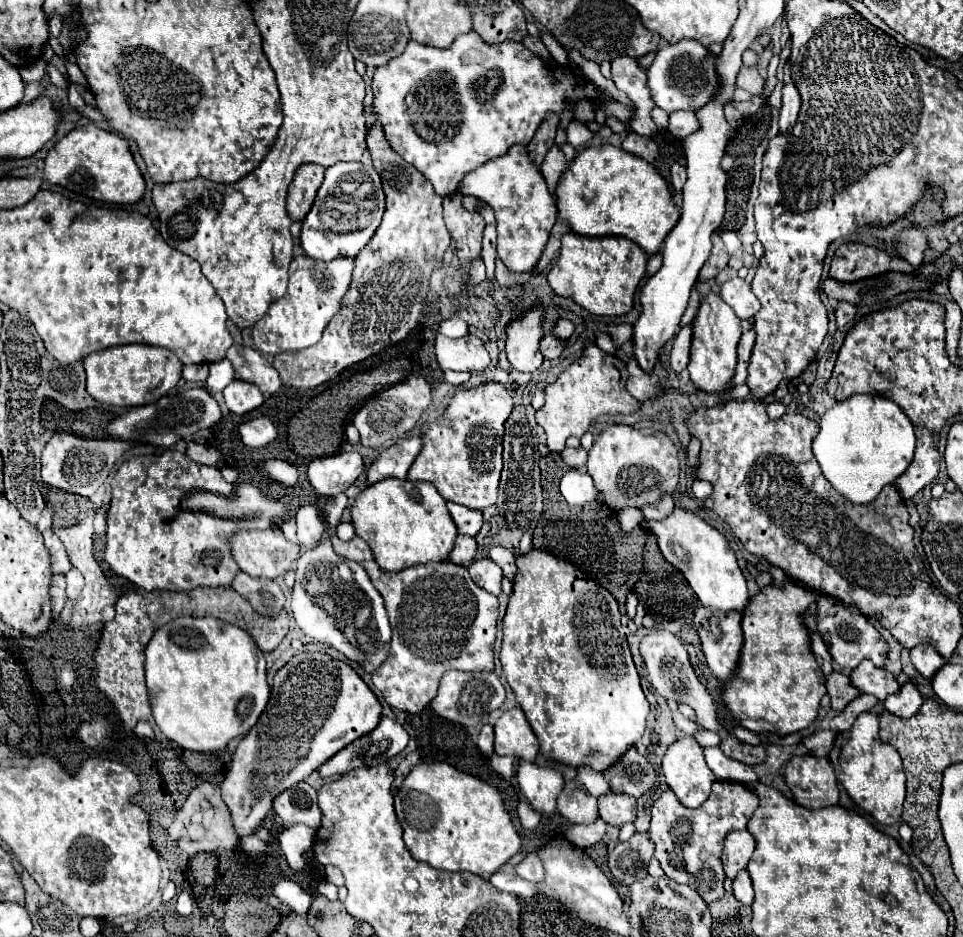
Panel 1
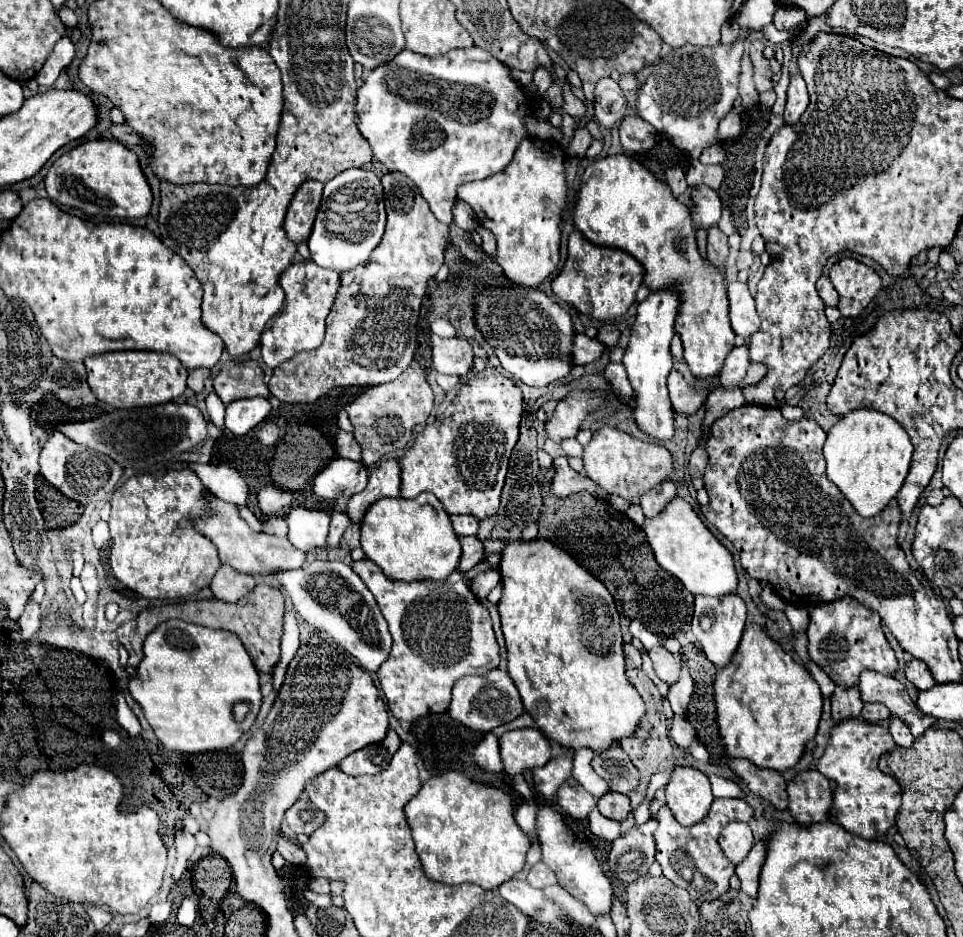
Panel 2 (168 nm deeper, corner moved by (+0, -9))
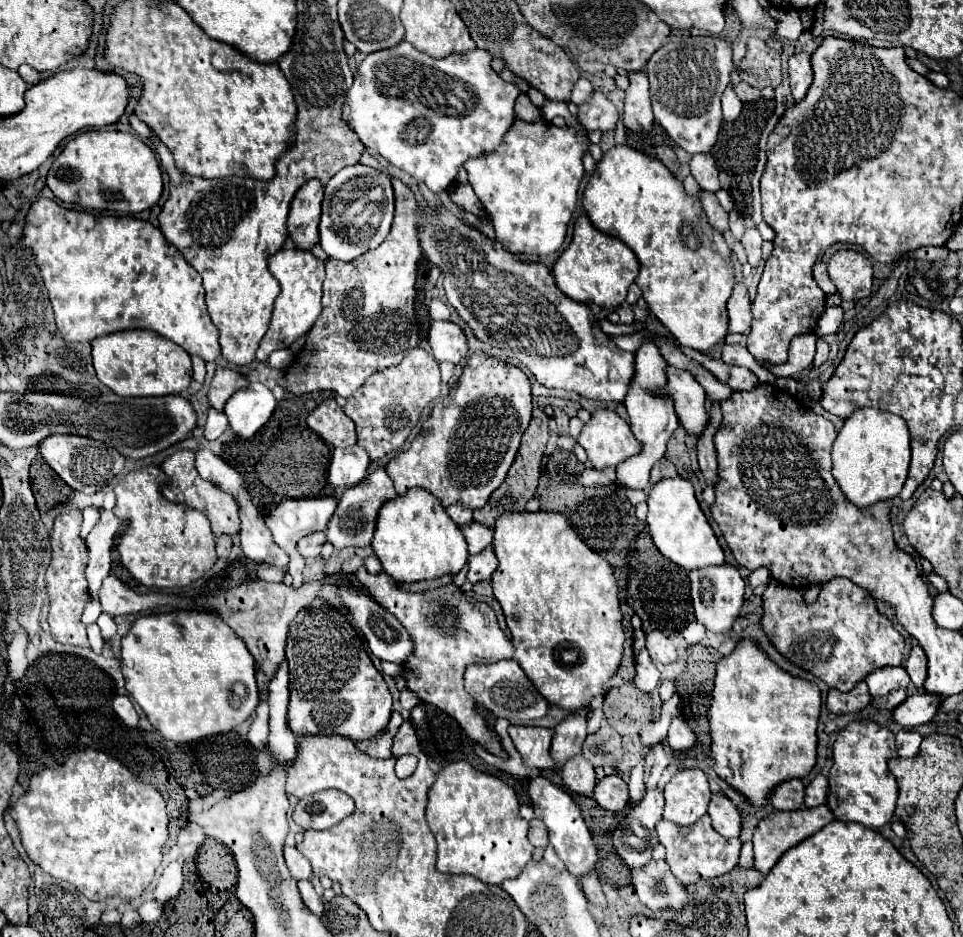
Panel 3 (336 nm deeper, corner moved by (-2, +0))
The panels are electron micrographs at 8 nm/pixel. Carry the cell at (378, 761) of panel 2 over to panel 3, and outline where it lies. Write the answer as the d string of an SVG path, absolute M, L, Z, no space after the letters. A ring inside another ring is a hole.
M393 712L385 730L381 734L377 734L375 738L365 738L363 742L357 742L357 748L369 756L375 756L375 758L391 758L391 742L395 738L401 722L403 722L401 714Z

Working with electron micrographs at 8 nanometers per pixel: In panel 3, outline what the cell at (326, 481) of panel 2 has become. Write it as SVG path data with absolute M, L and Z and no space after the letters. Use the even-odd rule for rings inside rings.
M361 446L351 448L335 448L331 464L329 464L329 482L331 486L343 486L351 488L357 486L365 476L369 468L369 454Z

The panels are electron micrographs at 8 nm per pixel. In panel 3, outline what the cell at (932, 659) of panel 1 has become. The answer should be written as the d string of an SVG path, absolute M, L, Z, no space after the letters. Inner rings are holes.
M919 646L911 648L911 654L905 660L905 670L911 676L911 682L917 688L921 688L925 678L927 678L927 656L925 656L925 652Z

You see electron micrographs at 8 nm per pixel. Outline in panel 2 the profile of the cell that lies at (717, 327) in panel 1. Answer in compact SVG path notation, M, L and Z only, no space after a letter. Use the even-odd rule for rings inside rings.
M609 155L595 159L583 173L583 181L577 195L577 205L573 211L573 225L583 233L587 241L601 247L617 247L633 255L645 267L643 283L649 289L663 289L663 287L679 287L681 291L681 307L677 315L677 333L681 335L685 353L683 359L687 361L691 373L697 379L709 381L721 375L721 367L735 347L735 333L729 323L729 309L727 309L727 287L723 273L713 267L709 261L703 261L697 251L695 231L691 227L689 209L671 195L669 185L655 179L651 171L639 165L629 155Z

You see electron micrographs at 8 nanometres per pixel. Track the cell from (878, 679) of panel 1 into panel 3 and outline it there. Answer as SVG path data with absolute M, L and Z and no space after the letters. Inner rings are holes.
M899 666L899 668L875 670L867 676L865 682L873 696L883 696L895 688L907 688L911 680L909 680L909 674L905 674L905 668Z

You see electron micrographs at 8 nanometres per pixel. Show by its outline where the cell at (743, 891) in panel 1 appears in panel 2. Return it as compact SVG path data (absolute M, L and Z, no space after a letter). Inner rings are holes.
M759 841L753 845L753 851L749 851L747 859L743 863L739 863L735 869L735 873L741 881L741 891L747 893L749 897L757 895L757 879L759 879L763 859L765 859L765 843Z

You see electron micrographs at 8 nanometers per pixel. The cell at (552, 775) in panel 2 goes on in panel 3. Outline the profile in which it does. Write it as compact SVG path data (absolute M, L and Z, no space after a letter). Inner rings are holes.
M579 712L565 716L555 726L555 736L553 736L553 746L551 746L551 756L555 764L565 764L569 758L581 754L581 744L585 736L587 736L585 716Z

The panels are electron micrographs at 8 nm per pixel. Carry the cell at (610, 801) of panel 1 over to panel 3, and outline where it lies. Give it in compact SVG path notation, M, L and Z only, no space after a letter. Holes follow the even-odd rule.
M611 774L611 776L605 776L603 780L597 782L595 786L595 802L605 808L605 810L611 810L611 812L619 812L625 808L625 804L629 802L629 788L627 788L627 782L617 776L617 774Z

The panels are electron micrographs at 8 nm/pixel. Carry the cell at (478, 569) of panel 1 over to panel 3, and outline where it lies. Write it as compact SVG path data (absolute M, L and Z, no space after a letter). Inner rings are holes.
M487 548L479 554L469 556L469 570L467 570L467 580L471 584L477 584L481 580L489 580L491 574L497 570L497 558L493 554L493 548Z

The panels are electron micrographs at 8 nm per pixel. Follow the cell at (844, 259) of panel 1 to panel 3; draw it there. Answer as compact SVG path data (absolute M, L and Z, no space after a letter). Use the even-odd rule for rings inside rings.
M837 250L829 260L829 276L843 300L861 300L871 294L871 262L855 250Z

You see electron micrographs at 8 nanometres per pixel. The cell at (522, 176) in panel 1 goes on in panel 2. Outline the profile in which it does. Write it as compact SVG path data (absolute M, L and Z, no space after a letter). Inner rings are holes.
M525 139L513 161L497 175L483 181L465 183L457 197L471 205L477 219L497 239L495 261L503 267L505 277L527 289L539 287L559 263L559 221L567 201L563 171L563 151L557 143L545 139Z

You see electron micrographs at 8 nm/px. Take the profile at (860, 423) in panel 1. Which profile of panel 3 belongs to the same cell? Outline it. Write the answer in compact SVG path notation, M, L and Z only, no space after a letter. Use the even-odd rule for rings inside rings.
M877 408L855 410L833 444L833 476L843 494L865 508L899 496L909 470L909 428L903 418Z

